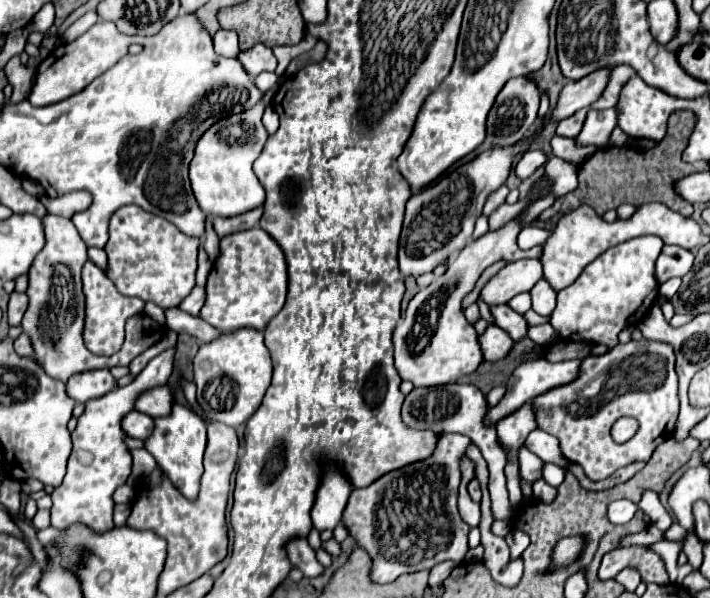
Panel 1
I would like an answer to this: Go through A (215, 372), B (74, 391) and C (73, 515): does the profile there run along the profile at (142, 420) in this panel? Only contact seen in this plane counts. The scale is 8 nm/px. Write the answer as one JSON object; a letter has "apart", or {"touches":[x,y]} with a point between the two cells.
{"A":"apart","B":"apart","C":{"touches":[121,420]}}

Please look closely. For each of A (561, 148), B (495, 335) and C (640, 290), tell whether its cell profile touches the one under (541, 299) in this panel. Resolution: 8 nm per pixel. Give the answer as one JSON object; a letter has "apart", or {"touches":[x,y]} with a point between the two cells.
{"A":"apart","B":"apart","C":{"touches":[555,305]}}

